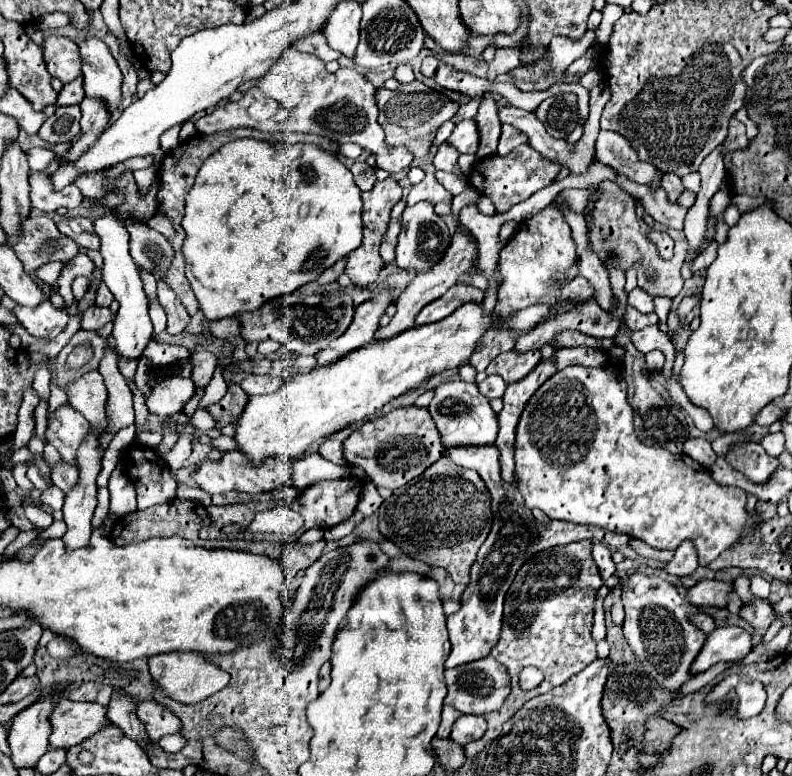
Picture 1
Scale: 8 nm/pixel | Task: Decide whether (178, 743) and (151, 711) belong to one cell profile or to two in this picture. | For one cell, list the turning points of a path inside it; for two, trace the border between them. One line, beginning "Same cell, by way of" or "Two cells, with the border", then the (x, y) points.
Two cells, with the border (158, 744), (161, 738), (163, 738), (164, 736), (182, 733)

